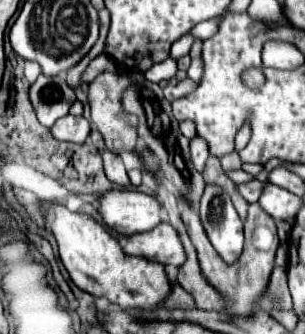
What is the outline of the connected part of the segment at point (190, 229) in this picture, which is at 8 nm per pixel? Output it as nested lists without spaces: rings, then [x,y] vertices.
[[[186,203],[181,218],[185,227],[187,227],[187,233],[193,241],[193,245],[195,245],[195,249],[197,249],[199,267],[201,267],[203,277],[225,299],[223,313],[231,315],[231,317],[251,317],[251,315],[255,315],[255,311],[259,307],[259,297],[267,289],[269,275],[275,267],[275,251],[277,251],[277,245],[279,245],[275,221],[261,209],[259,203],[249,203],[247,221],[245,221],[245,249],[243,249],[243,255],[239,257],[239,261],[235,265],[223,265],[223,261],[217,257],[215,249],[211,247],[211,243],[205,237],[205,230],[198,211]]]

